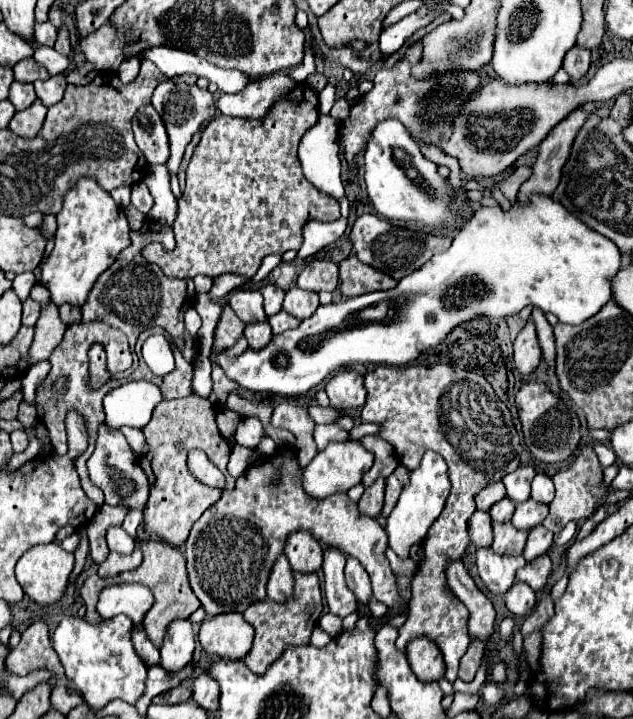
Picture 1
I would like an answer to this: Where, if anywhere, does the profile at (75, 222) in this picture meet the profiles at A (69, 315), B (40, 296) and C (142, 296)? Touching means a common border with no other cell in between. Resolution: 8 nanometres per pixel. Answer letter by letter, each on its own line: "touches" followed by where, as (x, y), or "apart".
A: touches (70, 304)
B: touches (46, 289)
C: touches (106, 270)

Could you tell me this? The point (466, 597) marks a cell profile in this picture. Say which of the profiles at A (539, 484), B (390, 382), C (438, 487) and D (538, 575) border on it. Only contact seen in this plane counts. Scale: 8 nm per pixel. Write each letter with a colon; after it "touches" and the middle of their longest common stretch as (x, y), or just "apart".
A: apart
B: touches (458, 597)
C: apart
D: apart

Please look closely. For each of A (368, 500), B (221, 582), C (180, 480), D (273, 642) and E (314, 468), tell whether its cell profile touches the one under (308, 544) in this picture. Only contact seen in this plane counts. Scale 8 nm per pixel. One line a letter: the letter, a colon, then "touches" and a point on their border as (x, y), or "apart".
A: apart
B: touches (306, 531)
C: apart
D: touches (304, 573)
E: apart

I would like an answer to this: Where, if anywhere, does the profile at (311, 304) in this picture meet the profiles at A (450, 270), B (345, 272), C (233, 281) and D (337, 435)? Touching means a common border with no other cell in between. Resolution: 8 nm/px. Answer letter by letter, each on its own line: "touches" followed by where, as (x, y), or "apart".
A: touches (311, 315)
B: apart
C: apart
D: apart

